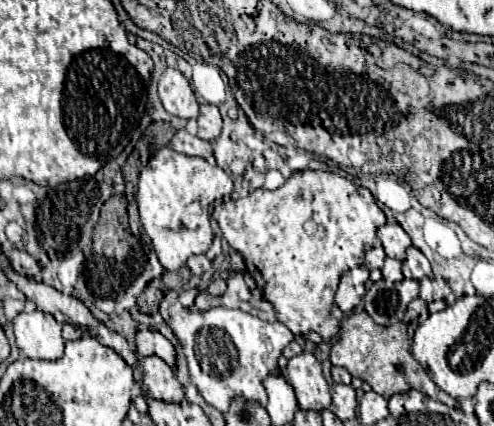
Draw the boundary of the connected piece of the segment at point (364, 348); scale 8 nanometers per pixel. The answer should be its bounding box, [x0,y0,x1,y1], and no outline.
[330,310,457,406]

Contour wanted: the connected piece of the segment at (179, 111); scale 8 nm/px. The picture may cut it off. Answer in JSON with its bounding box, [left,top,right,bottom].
[158,68,198,118]

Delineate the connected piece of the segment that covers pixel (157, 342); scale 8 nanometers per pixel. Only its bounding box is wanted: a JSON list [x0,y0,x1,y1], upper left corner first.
[136,328,176,368]

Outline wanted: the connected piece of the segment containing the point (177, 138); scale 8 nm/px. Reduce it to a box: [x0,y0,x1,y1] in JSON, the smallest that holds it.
[170,128,214,164]

